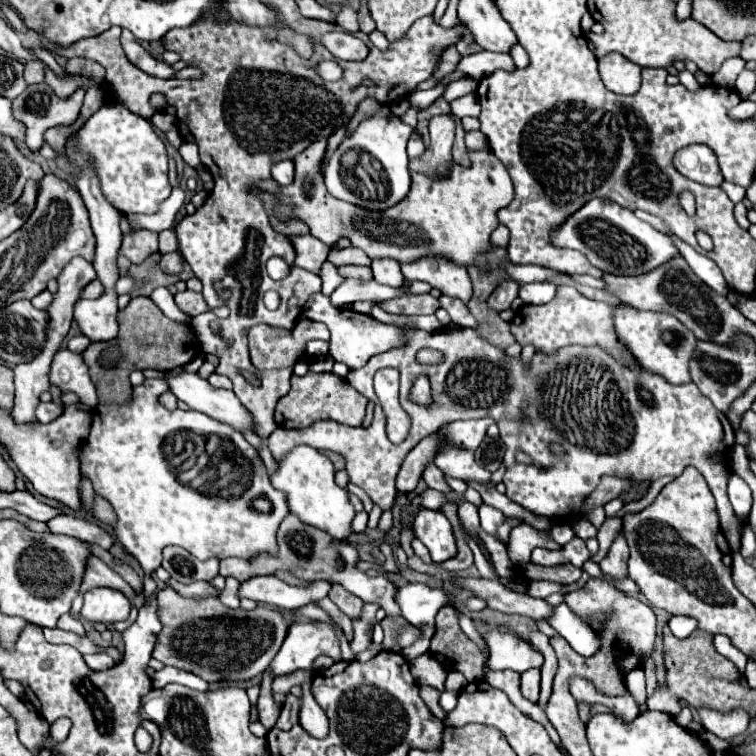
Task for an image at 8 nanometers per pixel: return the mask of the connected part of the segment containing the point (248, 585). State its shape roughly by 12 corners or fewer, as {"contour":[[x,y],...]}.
{"contour":[[251,577],[239,597],[291,611],[327,597],[331,585],[291,587],[277,577]]}

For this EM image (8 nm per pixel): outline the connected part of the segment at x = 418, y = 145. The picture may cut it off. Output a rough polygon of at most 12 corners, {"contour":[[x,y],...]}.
{"contour":[[411,133],[407,143],[409,159],[425,153],[425,143],[419,133]]}

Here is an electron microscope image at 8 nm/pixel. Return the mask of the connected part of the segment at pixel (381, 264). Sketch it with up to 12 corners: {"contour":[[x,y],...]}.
{"contour":[[391,259],[371,263],[373,277],[381,285],[401,287],[401,265]]}

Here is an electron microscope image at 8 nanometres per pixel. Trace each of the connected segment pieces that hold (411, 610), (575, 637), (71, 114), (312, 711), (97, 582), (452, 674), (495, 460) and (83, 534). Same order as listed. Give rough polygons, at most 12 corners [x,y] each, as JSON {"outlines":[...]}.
{"outlines":[[[421,583],[397,589],[401,615],[423,633],[401,651],[415,659],[429,651],[435,615],[453,599]],[[565,603],[551,611],[549,625],[579,655],[599,647],[595,633]],[[47,83],[13,99],[13,115],[27,125],[25,145],[37,151],[43,133],[71,125],[85,91],[57,97]],[[303,683],[299,723],[309,735],[329,735],[329,719]],[[91,557],[81,583],[81,593],[93,587],[111,587],[135,599],[135,591],[107,567]],[[449,671],[445,691],[461,691],[467,679]],[[485,437],[475,451],[481,467],[497,471],[505,445],[501,439]],[[57,515],[47,521],[51,533],[63,533],[109,549],[113,543],[99,523]]]}

